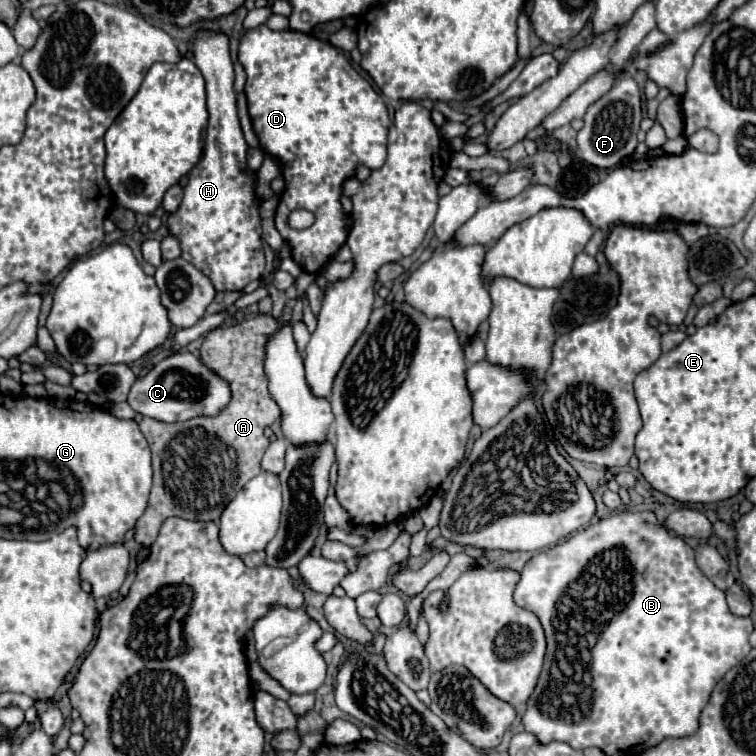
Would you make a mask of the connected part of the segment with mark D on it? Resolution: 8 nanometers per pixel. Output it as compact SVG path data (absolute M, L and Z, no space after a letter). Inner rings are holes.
M260 25L260 27L248 31L248 33L244 35L244 39L240 41L240 47L238 47L238 61L240 61L240 65L244 67L244 71L246 71L246 75L248 75L244 93L246 93L246 97L248 97L248 109L250 109L252 125L254 125L254 131L256 131L256 135L258 135L258 139L260 139L260 145L262 145L262 149L264 149L266 153L270 153L272 157L280 159L280 161L282 161L282 167L284 167L284 173L282 173L282 175L284 175L284 181L286 181L286 191L282 193L282 199L280 199L278 209L276 209L276 219L274 219L276 229L278 229L280 235L290 243L294 261L296 261L304 271L316 273L316 271L320 271L320 269L326 265L328 257L332 257L332 255L342 247L342 243L344 243L346 237L348 237L348 227L352 225L350 215L346 215L346 213L342 211L342 205L340 205L340 201L338 201L340 195L342 195L342 183L344 183L344 179L348 179L348 177L352 177L352 175L356 173L356 167L358 167L358 165L366 165L368 169L378 169L378 167L384 165L384 161L386 161L388 129L390 129L392 121L390 121L390 117L388 117L386 105L384 105L384 101L380 99L380 95L372 89L372 85L370 85L366 79L362 79L362 77L352 69L352 65L350 65L348 59L344 57L344 51L342 51L342 49L336 49L336 47L330 45L328 41L320 41L320 39L308 35L308 33L290 31L290 29L286 29L286 31L272 31L272 29L268 29L266 25ZM296 209L306 209L306 211L314 213L314 217L316 217L314 225L308 227L308 229L300 229L300 231L298 231L298 229L292 229L292 227L288 225L288 215L290 215L292 211L296 211Z

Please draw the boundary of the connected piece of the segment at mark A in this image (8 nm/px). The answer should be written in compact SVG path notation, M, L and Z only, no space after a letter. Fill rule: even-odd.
M252 315L250 319L212 329L202 347L200 347L200 359L202 363L214 371L220 379L224 379L230 385L232 399L224 411L216 417L194 417L184 423L160 423L156 419L144 417L140 421L140 431L150 443L152 451L152 469L154 469L154 483L150 491L148 509L136 523L136 535L134 539L142 543L144 547L150 547L156 541L158 529L164 519L168 517L182 517L182 519L194 519L194 521L216 521L224 507L236 497L236 493L256 477L260 469L260 459L268 447L268 437L264 437L264 429L270 427L274 421L280 419L280 407L268 393L268 379L264 375L264 347L268 339L278 331L278 321L272 315Z

